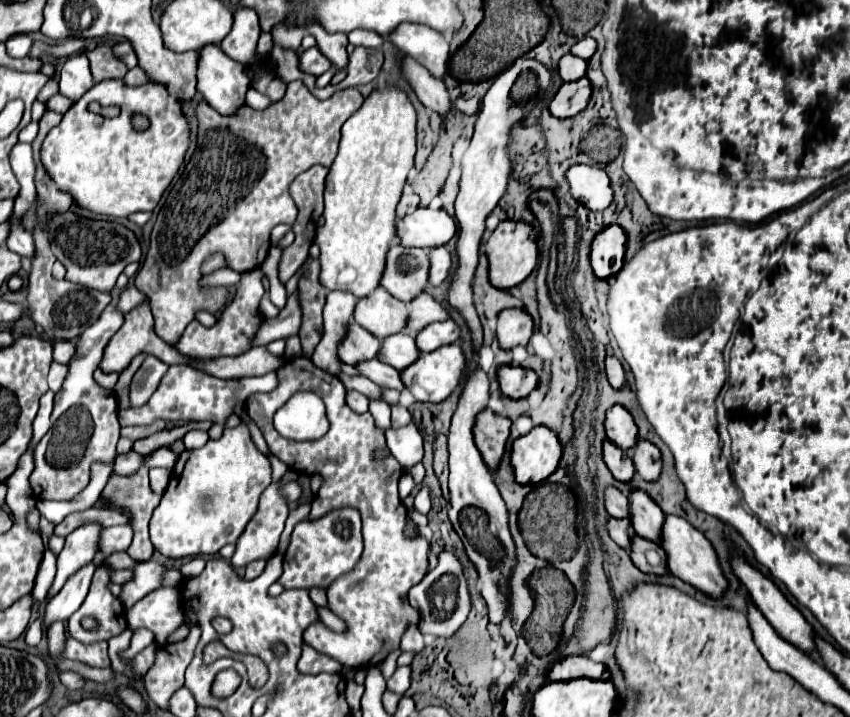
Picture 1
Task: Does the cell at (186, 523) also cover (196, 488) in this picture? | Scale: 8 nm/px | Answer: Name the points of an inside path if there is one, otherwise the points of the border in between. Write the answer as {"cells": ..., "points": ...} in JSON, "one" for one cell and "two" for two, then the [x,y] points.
{"cells":"one","points":[[184,522]]}

